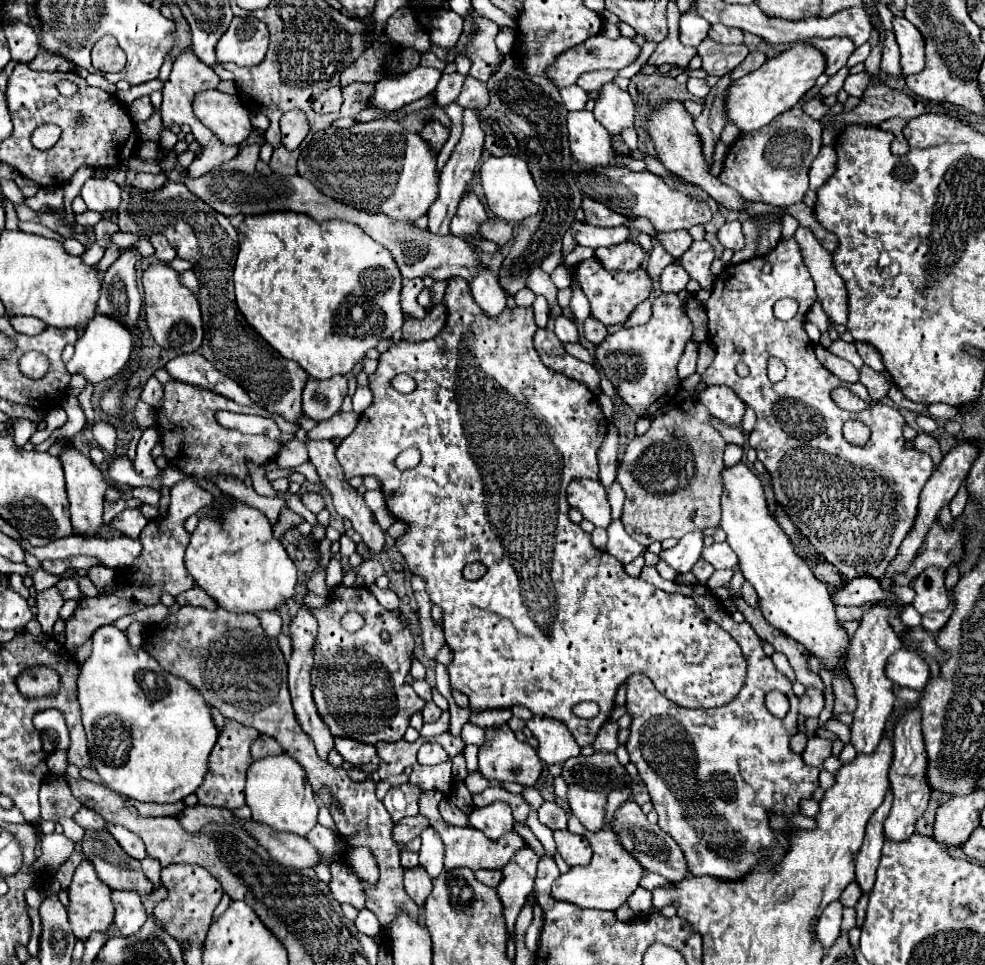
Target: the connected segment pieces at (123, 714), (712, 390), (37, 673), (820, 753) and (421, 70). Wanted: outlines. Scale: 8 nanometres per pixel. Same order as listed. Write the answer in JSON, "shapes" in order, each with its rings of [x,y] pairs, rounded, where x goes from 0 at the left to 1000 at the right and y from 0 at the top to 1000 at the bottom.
{"shapes":[[[[104,649],[97,653],[93,680],[81,690],[79,725],[93,794],[112,819],[138,831],[171,833],[185,831],[205,815],[211,802],[211,783],[221,767],[221,754],[211,727],[195,709],[166,696],[144,672],[136,674],[130,669],[128,657],[120,651]]],[[[719,400],[709,408],[709,417],[713,417],[725,433],[739,441],[751,441],[757,425],[757,419],[739,400]]],[[[43,690],[35,692],[18,703],[18,713],[28,719],[28,721],[43,721],[43,719],[53,719],[59,715],[61,703],[55,694]]],[[[824,763],[820,767],[820,773],[814,781],[814,788],[822,794],[830,794],[835,796],[835,790],[845,781],[845,767],[832,765],[832,763]]],[[[424,68],[418,75],[404,81],[396,83],[388,81],[378,97],[378,110],[406,114],[408,110],[414,110],[435,99],[443,91],[445,83],[447,75],[443,70],[430,70],[430,68]]]]}

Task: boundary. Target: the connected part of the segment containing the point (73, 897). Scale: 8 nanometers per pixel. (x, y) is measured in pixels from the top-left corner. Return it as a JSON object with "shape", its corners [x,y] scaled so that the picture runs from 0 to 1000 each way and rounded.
{"shape":[[[85,891],[73,910],[71,916],[71,937],[69,937],[69,953],[73,960],[73,966],[77,970],[77,974],[87,976],[89,970],[93,966],[110,966],[116,958],[116,945],[114,945],[114,933],[110,933],[112,928],[112,920],[97,908],[97,902],[93,899],[93,895],[89,895],[89,891]]]}

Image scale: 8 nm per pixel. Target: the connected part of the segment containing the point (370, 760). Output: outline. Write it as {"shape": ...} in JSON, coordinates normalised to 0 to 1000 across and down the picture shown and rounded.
{"shape":[[[341,767],[341,777],[349,785],[349,790],[363,794],[368,800],[382,800],[386,796],[386,785],[380,773],[365,771],[359,767]]]}

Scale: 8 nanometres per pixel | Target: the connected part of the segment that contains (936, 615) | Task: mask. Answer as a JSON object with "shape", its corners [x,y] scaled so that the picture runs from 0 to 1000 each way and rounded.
{"shape":[[[966,626],[958,632],[958,634],[944,634],[944,636],[938,636],[936,638],[936,649],[946,655],[946,657],[952,657],[954,651],[960,647],[960,642],[966,638]]]}

